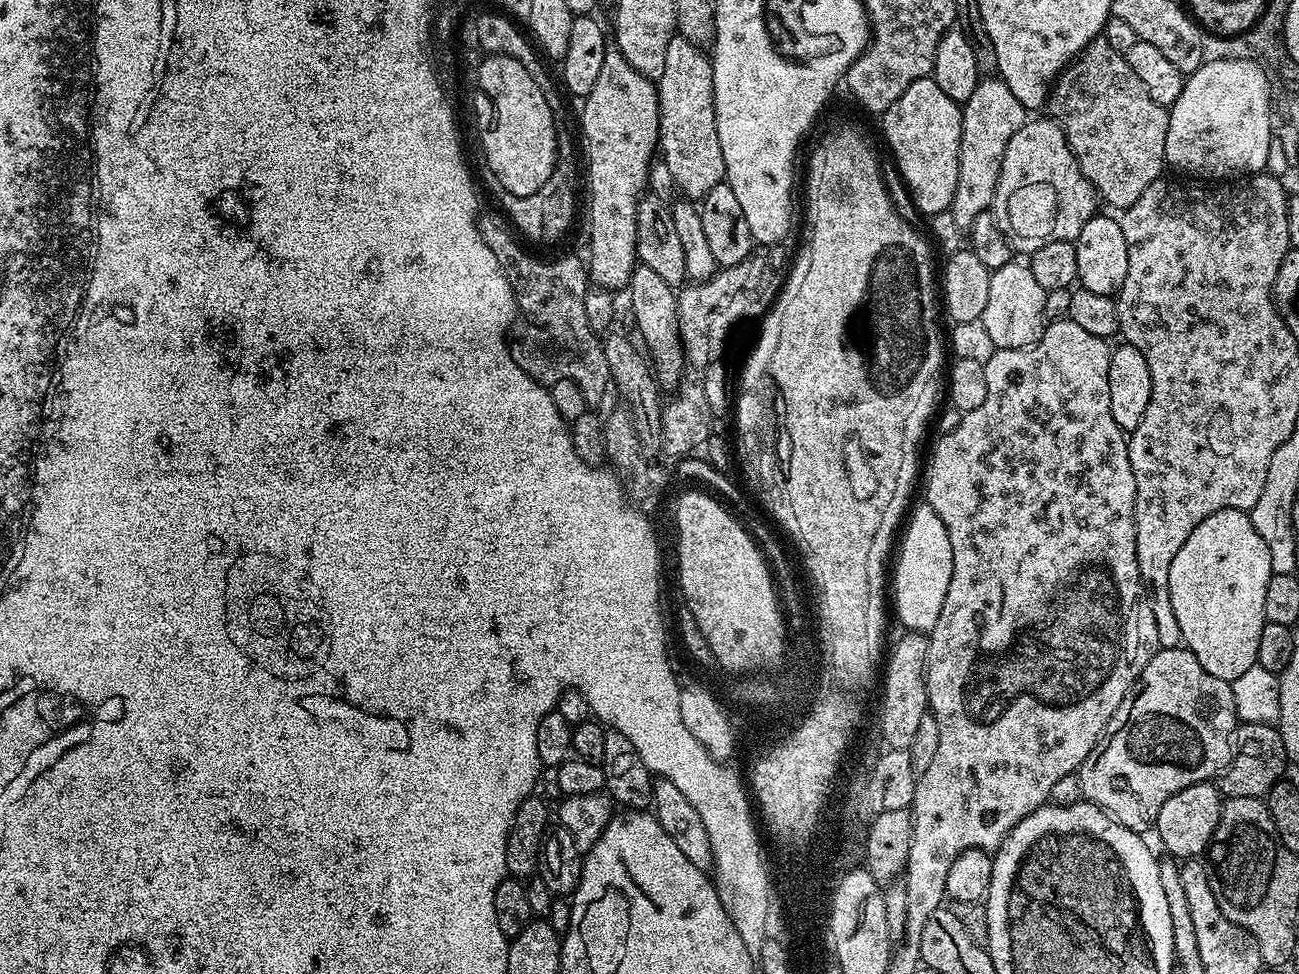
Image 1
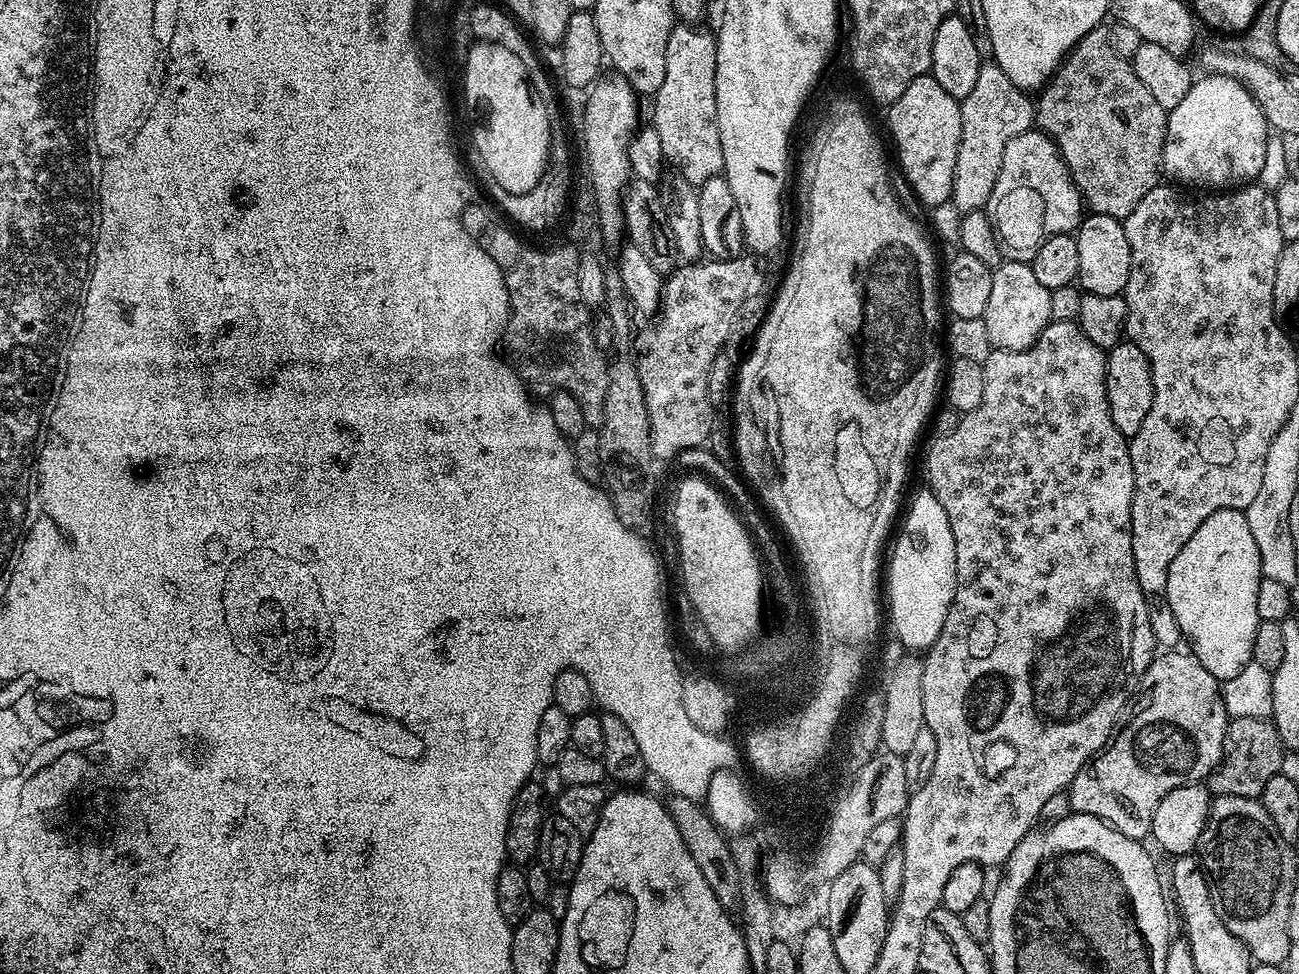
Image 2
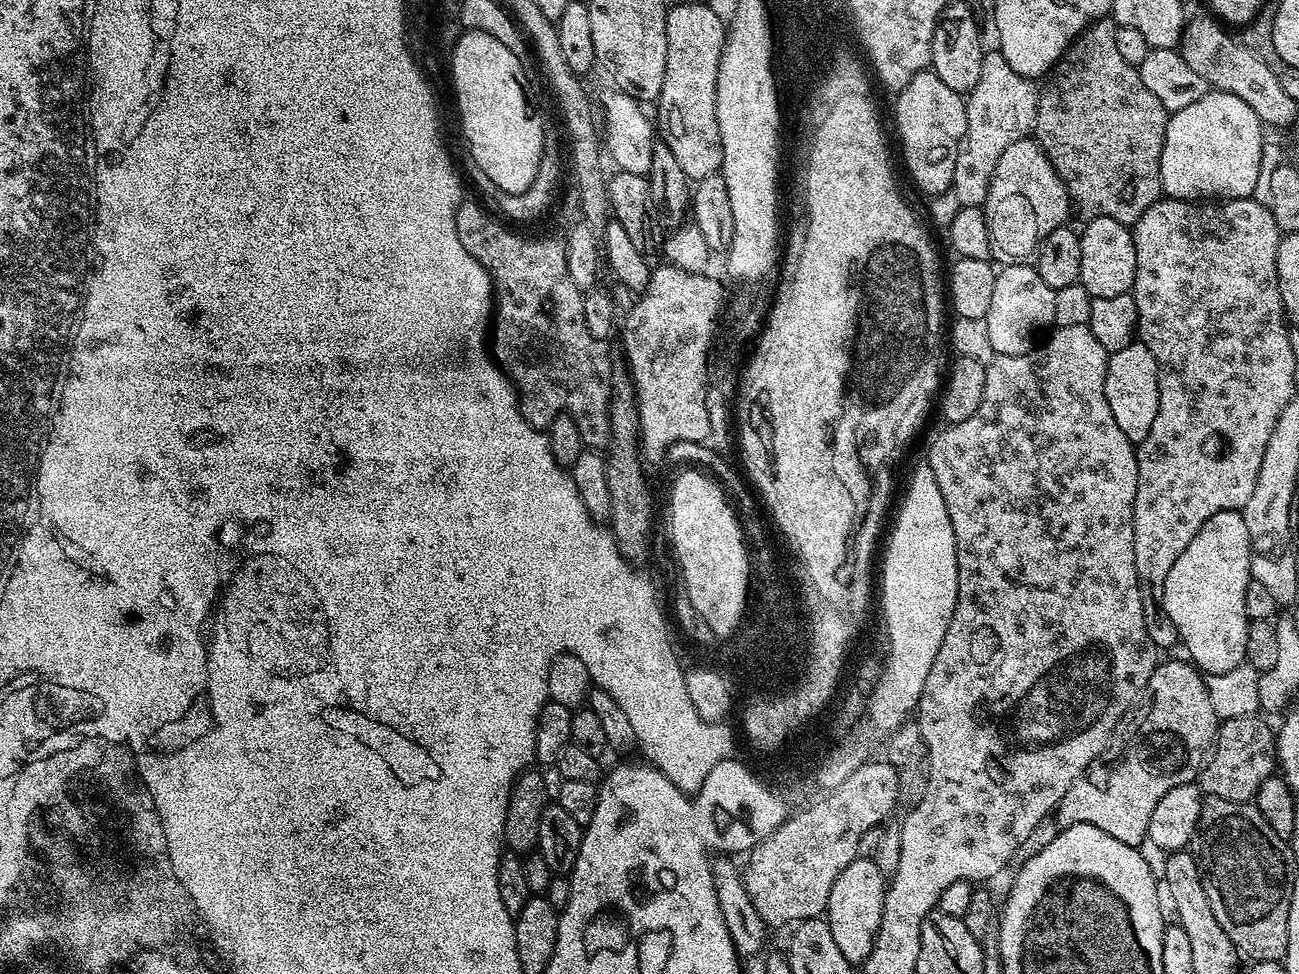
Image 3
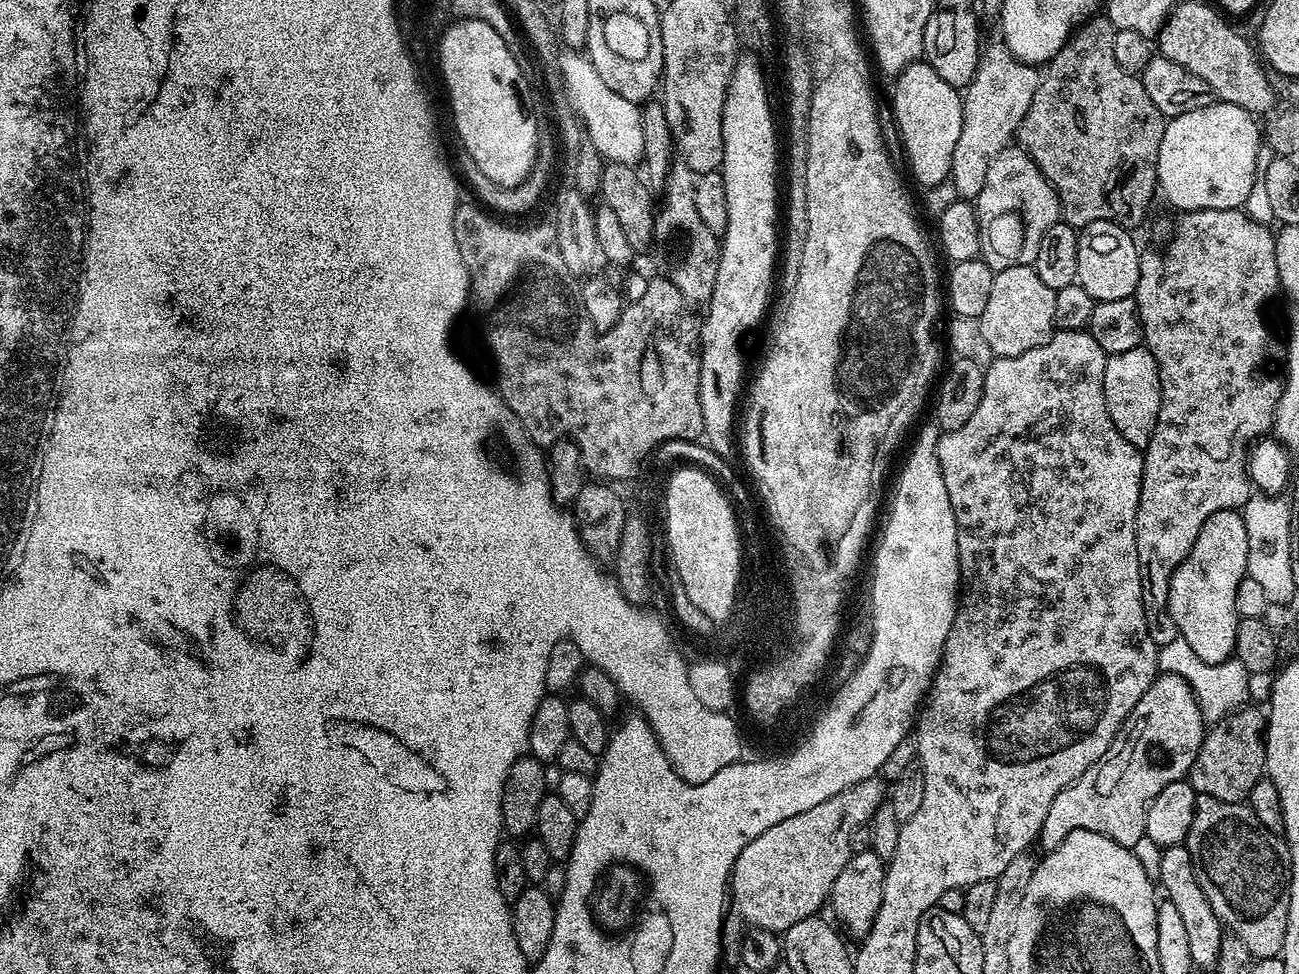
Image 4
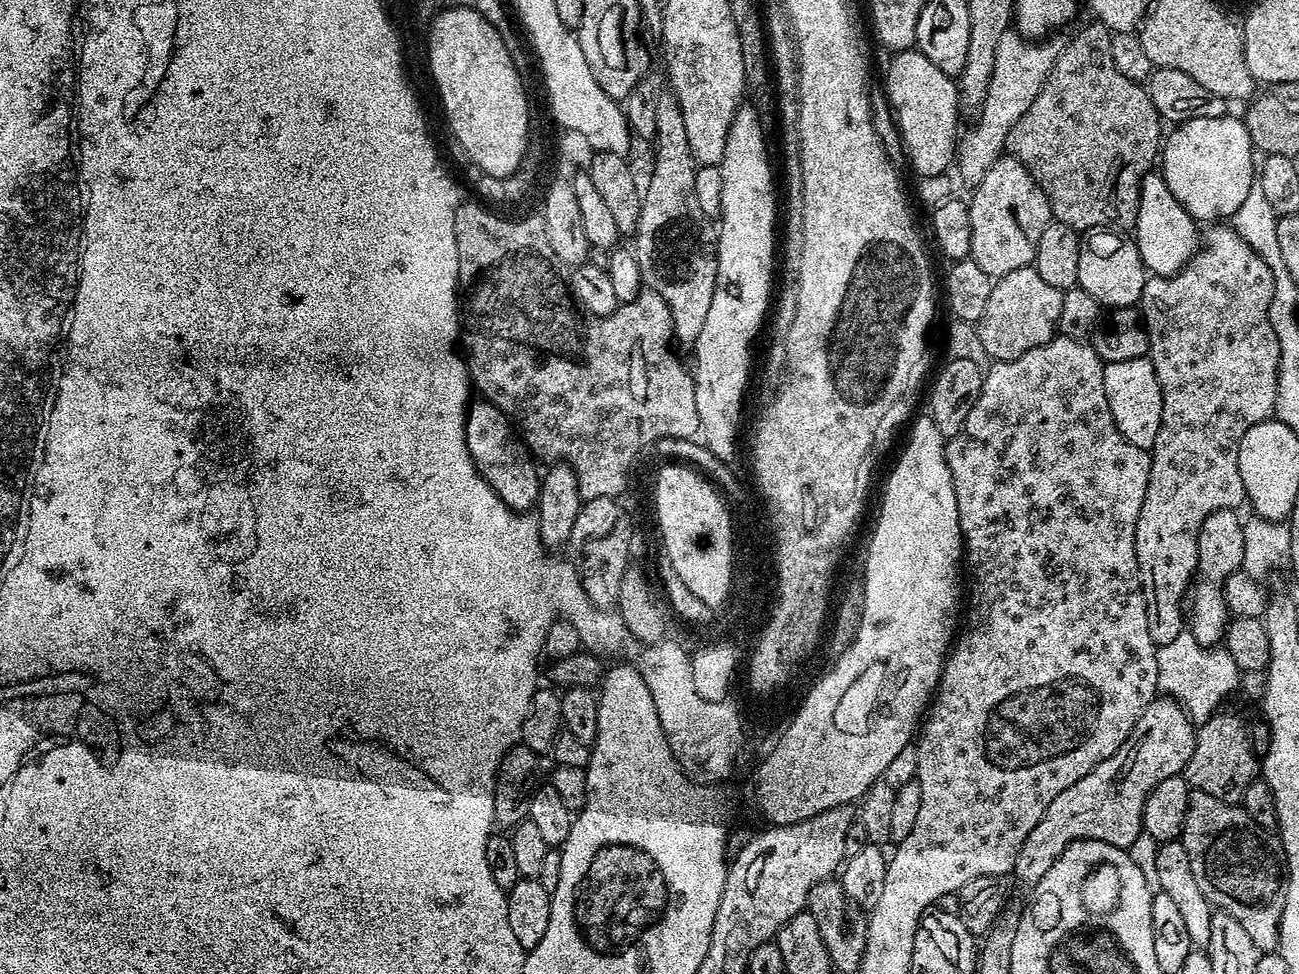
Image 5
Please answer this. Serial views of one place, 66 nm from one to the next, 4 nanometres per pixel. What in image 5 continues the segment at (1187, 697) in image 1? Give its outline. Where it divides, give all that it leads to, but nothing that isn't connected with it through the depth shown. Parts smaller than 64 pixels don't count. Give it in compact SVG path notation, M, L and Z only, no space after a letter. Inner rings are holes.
M1152 700L1150 706L1142 710L1138 722L1134 722L1134 730L1130 730L1124 745L1113 756L1106 758L1106 762L1098 762L1098 766L1094 766L1094 770L1090 770L1086 778L1078 778L1074 786L1062 790L1062 794L1058 794L1058 798L1054 798L1054 802L1046 806L1046 814L1038 818L1038 826L1034 826L1030 834L1026 834L1026 842L1022 842L1022 850L1018 850L1014 876L1028 886L1035 886L1046 874L1046 870L1050 870L1052 862L1075 840L1101 840L1115 848L1131 849L1133 842L1142 834L1142 810L1150 790L1154 790L1154 786L1158 786L1158 782L1165 778L1183 773L1186 762L1190 762L1190 754L1194 754L1195 741L1194 725L1175 700Z

